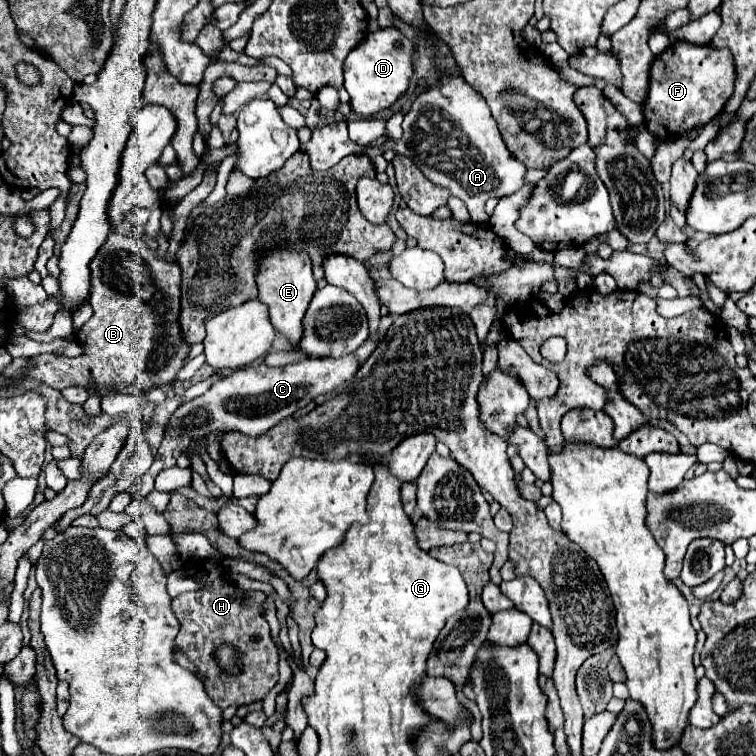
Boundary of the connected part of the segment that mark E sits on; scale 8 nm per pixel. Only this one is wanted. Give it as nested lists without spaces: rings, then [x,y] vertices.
[[[273,249],[273,253],[269,253],[269,257],[265,257],[261,263],[261,273],[257,273],[257,287],[259,299],[269,307],[271,325],[283,333],[293,349],[297,349],[303,337],[303,317],[317,289],[309,257],[305,257],[305,253],[293,253],[291,249]]]

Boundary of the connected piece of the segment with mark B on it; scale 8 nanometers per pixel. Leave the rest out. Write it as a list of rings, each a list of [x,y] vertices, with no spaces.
[[[109,233],[107,241],[97,251],[95,259],[89,265],[91,269],[91,297],[89,303],[93,307],[93,317],[73,333],[75,343],[83,349],[83,355],[77,359],[55,359],[55,357],[31,357],[31,359],[13,359],[1,375],[4,377],[21,377],[21,379],[37,379],[53,389],[63,391],[65,387],[83,387],[93,391],[101,399],[107,395],[119,395],[115,385],[123,387],[163,387],[171,385],[177,377],[179,369],[187,363],[191,345],[185,341],[179,315],[181,315],[181,269],[177,261],[169,261],[167,253],[157,255],[157,251],[149,249],[143,239],[127,237],[121,233]]]

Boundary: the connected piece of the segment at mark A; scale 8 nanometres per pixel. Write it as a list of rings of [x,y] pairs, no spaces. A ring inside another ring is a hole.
[[[441,77],[425,93],[421,93],[413,101],[409,115],[403,119],[403,139],[399,143],[385,143],[385,147],[397,151],[397,155],[409,157],[433,185],[443,187],[451,195],[459,197],[467,205],[473,223],[485,223],[483,207],[489,197],[509,197],[525,183],[527,167],[521,165],[521,161],[507,149],[483,97],[475,93],[475,89],[461,77]]]

